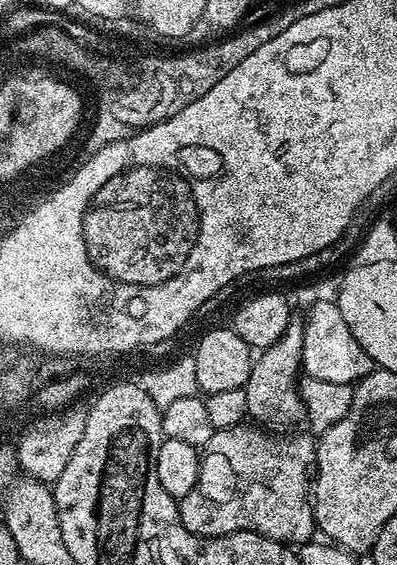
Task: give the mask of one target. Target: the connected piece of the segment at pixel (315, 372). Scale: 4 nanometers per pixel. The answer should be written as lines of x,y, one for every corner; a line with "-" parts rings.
334,300
319,301
311,310
308,311
307,317
302,318
303,323
303,363
302,372
313,379
321,379
330,383
349,384
354,386
362,377
369,375
373,368
371,356
368,355
353,339
353,331
349,331
349,323
341,315
338,304

